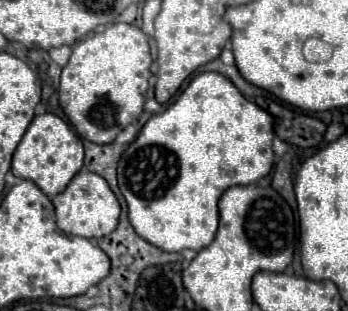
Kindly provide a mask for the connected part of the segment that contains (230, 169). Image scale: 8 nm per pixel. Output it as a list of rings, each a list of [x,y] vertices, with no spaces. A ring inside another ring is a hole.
[[[220,73],[196,75],[184,93],[162,113],[152,115],[138,139],[128,145],[118,163],[120,191],[128,203],[128,217],[142,239],[162,251],[200,251],[212,243],[218,231],[218,199],[234,185],[252,185],[266,177],[274,167],[272,115],[248,101],[236,85]]]

